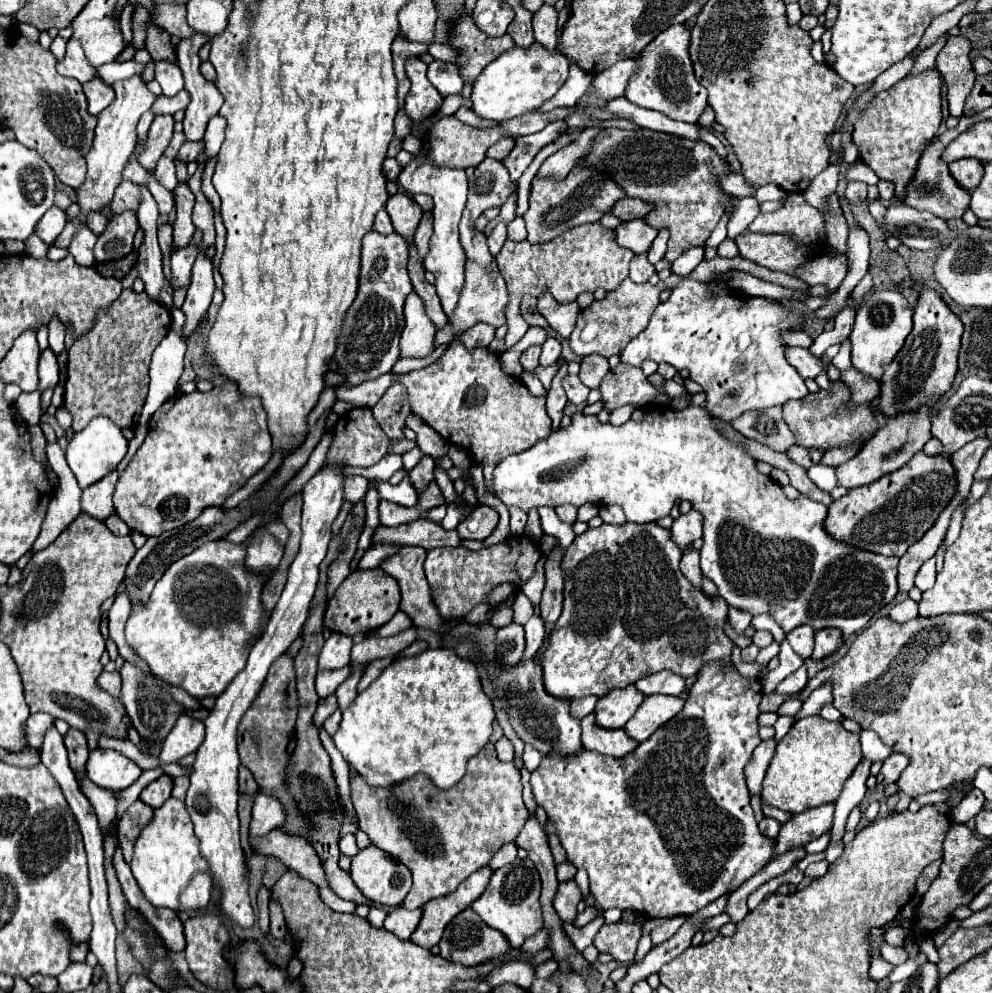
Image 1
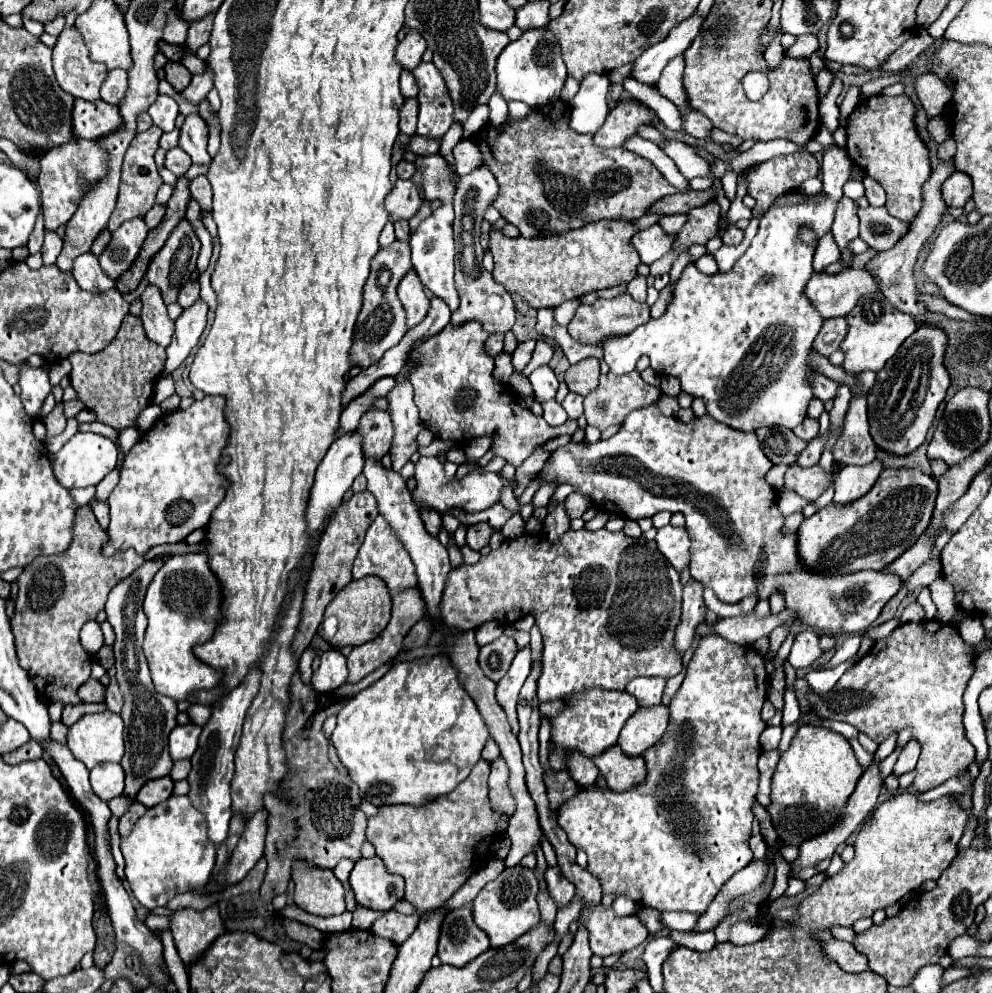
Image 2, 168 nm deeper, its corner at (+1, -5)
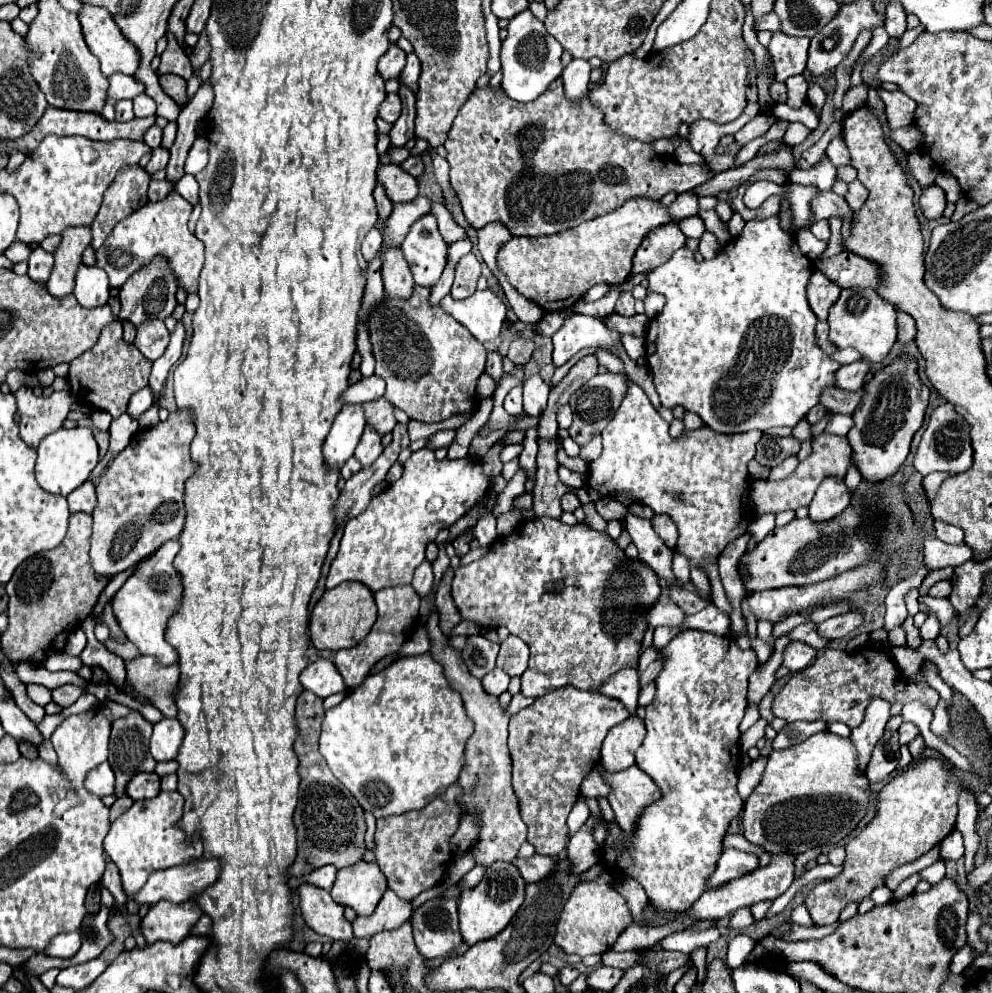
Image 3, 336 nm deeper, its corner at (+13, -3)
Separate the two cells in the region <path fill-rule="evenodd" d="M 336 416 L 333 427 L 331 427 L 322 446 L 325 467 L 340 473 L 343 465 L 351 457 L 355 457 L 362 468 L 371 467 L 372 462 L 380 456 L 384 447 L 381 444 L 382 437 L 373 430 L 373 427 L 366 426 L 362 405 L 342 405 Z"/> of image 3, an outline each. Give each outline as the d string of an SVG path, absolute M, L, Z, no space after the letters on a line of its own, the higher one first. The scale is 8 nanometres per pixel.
M342 405L331 431L322 446L327 469L340 473L349 458L354 457L366 427L362 405Z
M365 427L354 453L354 457L360 462L362 468L371 467L372 462L379 457L384 450L381 444L381 438L382 437L373 430L373 427Z

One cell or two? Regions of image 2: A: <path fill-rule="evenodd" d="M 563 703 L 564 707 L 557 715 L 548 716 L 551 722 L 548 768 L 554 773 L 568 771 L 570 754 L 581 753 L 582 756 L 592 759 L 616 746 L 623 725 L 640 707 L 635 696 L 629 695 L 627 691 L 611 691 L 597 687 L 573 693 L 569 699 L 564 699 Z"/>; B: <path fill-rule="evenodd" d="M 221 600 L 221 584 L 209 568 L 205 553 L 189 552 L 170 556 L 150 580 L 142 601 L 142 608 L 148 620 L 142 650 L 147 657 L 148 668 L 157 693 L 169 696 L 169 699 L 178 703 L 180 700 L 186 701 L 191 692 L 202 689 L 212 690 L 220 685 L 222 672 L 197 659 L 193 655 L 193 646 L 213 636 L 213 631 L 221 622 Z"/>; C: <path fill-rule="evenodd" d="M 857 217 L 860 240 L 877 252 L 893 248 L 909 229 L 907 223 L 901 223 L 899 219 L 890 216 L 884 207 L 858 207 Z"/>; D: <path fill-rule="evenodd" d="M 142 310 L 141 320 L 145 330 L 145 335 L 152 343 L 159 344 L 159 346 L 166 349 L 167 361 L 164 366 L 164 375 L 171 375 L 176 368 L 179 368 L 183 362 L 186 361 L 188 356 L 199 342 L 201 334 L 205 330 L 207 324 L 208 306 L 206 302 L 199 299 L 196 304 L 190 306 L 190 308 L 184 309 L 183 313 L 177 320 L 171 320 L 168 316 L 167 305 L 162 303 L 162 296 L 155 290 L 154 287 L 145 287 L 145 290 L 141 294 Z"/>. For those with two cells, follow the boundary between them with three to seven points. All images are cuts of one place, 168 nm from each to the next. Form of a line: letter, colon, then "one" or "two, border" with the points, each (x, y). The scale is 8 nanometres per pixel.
A: one
B: one
C: one
D: two, border (174, 321), (174, 332), (171, 342), (166, 349)

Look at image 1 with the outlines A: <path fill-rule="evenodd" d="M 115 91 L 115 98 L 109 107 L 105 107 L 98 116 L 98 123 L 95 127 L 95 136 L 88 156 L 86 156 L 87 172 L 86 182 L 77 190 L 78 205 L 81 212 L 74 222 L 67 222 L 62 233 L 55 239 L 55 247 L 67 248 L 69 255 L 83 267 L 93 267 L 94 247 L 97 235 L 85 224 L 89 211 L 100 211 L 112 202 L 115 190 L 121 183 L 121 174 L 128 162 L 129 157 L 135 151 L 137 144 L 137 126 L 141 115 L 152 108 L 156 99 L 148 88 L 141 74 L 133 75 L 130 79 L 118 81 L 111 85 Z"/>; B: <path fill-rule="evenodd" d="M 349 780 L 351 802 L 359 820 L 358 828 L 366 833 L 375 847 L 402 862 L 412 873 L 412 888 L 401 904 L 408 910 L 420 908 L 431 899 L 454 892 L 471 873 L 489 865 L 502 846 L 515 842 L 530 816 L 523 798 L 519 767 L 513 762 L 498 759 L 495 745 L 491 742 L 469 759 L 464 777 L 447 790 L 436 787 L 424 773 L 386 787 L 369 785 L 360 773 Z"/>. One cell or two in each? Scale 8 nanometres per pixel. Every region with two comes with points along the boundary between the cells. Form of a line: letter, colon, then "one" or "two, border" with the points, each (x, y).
A: two, border (84, 224), (81, 223), (76, 227), (69, 245), (66, 247)
B: one

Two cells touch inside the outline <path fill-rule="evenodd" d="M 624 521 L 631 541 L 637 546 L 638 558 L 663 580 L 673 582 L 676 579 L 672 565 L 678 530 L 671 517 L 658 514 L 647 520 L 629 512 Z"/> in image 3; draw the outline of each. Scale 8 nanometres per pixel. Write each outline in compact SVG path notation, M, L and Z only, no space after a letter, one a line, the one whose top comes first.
M629 512L624 521L625 529L629 532L631 541L637 546L638 558L645 562L645 565L651 566L663 580L673 582L676 579L672 567L676 550L669 548L659 538L657 532L653 529L651 520L639 518Z
M665 514L654 515L653 518L651 518L651 523L659 538L661 538L669 548L674 549L678 538L678 530L671 517Z

